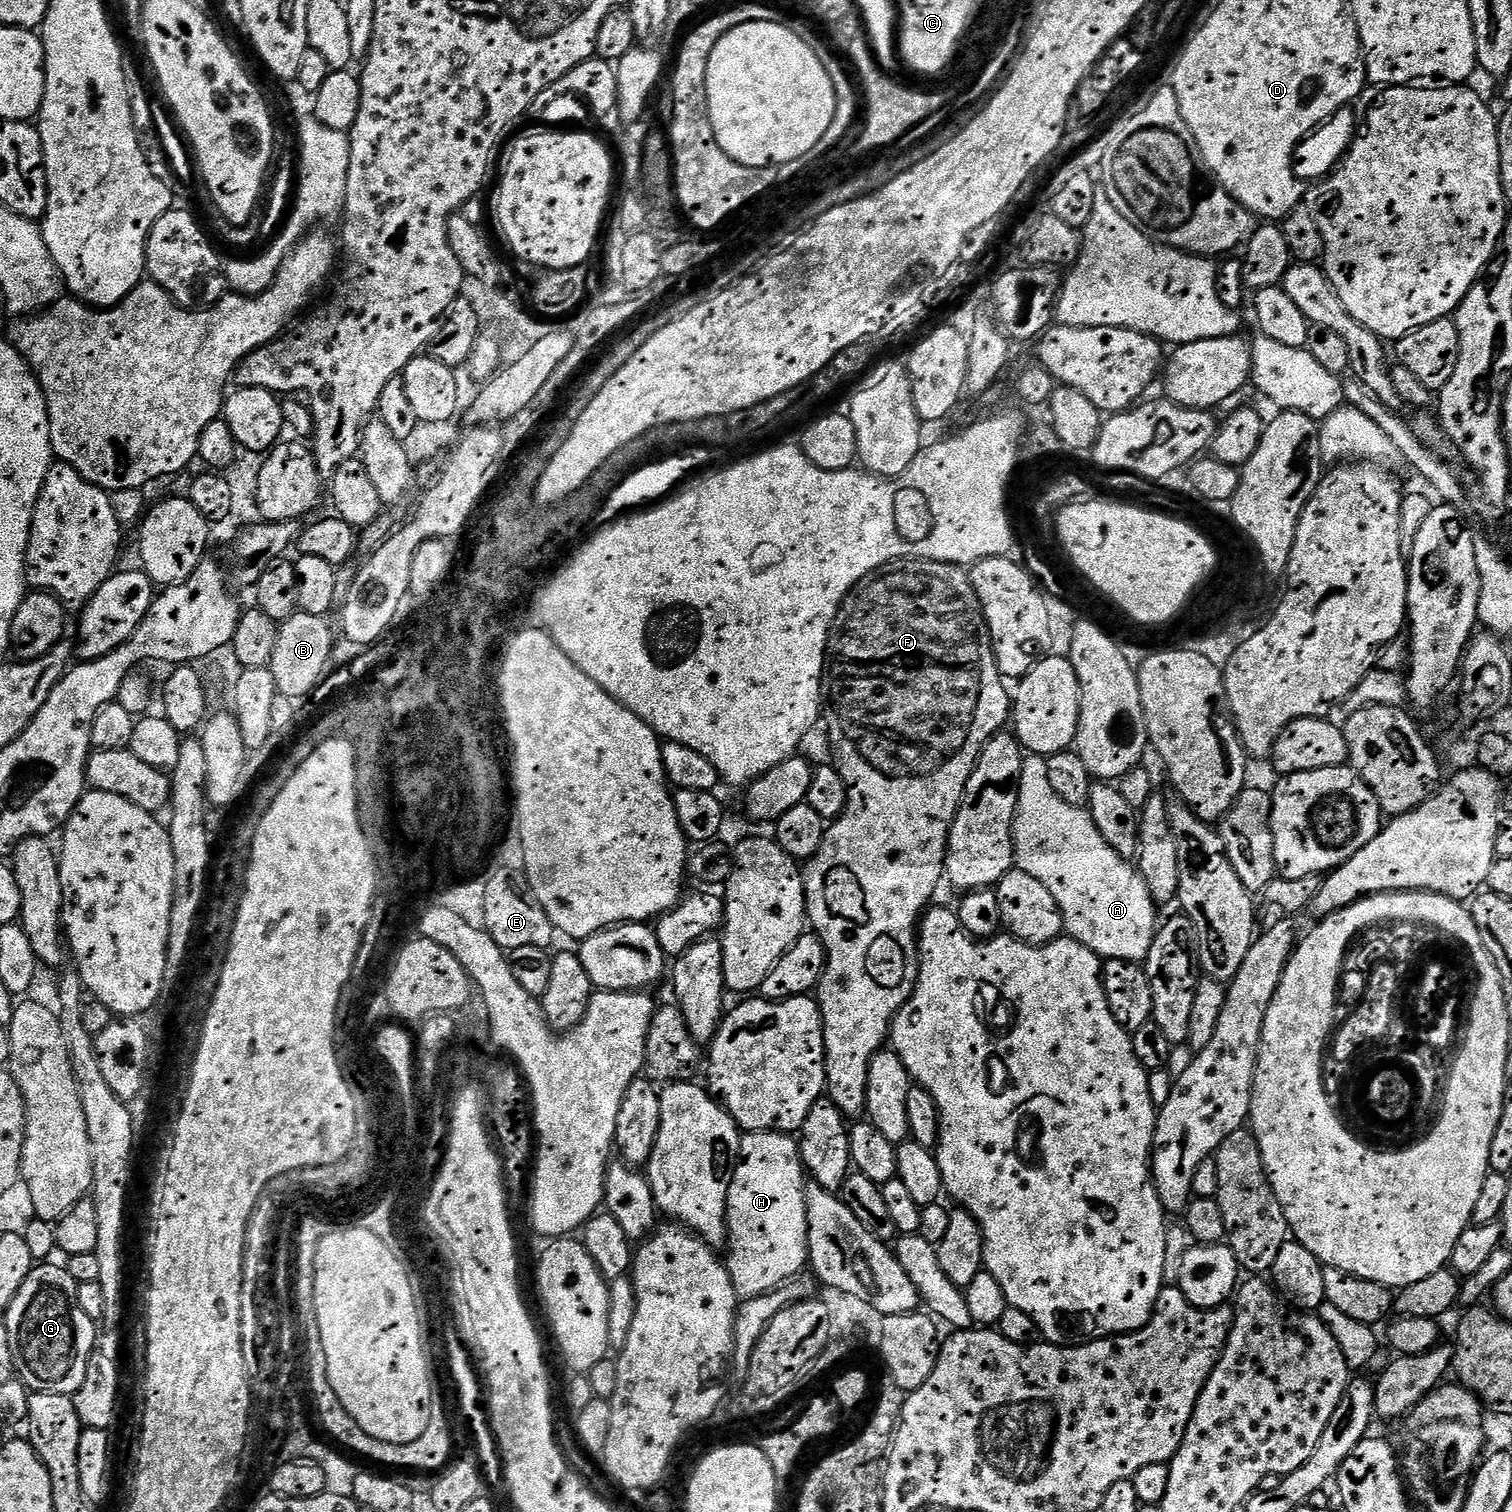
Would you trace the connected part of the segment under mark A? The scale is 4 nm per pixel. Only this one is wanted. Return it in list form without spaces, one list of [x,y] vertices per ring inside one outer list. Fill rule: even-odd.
[[[1029,755],[1022,766],[1014,843],[1015,867],[1030,874],[1030,878],[1038,878],[1038,882],[1042,882],[1042,886],[1046,886],[1046,890],[1054,894],[1054,902],[1058,902],[1060,912],[1064,916],[1064,932],[1071,939],[1077,940],[1105,961],[1143,962],[1148,959],[1148,951],[1154,942],[1158,927],[1158,905],[1152,900],[1139,867],[1131,859],[1120,856],[1106,842],[1106,838],[1098,834],[1098,826],[1094,826],[1094,818],[1087,807],[1075,808],[1058,798],[1054,786],[1050,786],[1048,762],[1043,756]]]

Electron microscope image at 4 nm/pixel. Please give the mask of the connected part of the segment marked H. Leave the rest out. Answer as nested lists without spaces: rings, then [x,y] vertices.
[[[749,1132],[741,1135],[740,1158],[728,1191],[728,1273],[734,1282],[737,1299],[749,1300],[771,1292],[797,1277],[808,1264],[808,1198],[806,1173],[800,1161],[800,1145],[795,1135],[787,1132]]]

